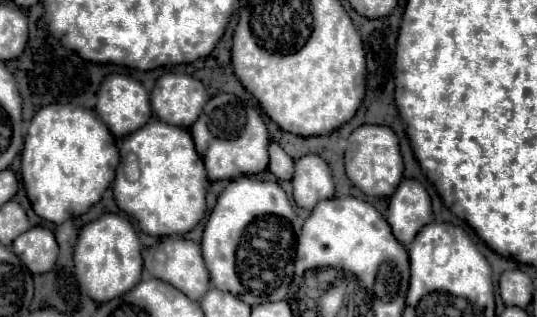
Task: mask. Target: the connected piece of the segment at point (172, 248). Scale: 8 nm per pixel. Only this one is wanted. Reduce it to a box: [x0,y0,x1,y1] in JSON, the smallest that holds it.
[147,237,209,301]

